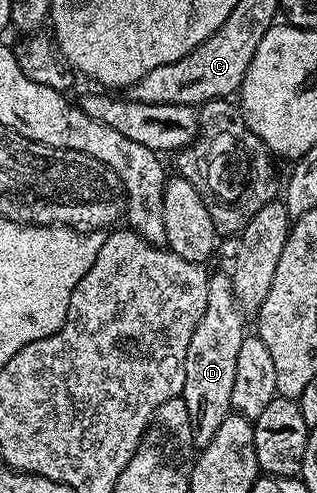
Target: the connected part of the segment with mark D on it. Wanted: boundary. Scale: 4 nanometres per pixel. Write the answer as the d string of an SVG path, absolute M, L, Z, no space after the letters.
M214 272L209 279L203 319L199 319L195 335L191 335L191 343L187 343L185 382L180 395L189 408L194 446L204 447L211 443L215 431L219 431L223 419L227 419L232 410L231 390L235 383L235 366L239 360L239 347L243 347L243 339L247 336L244 320L246 318L233 294L232 276L225 274L224 277Z

